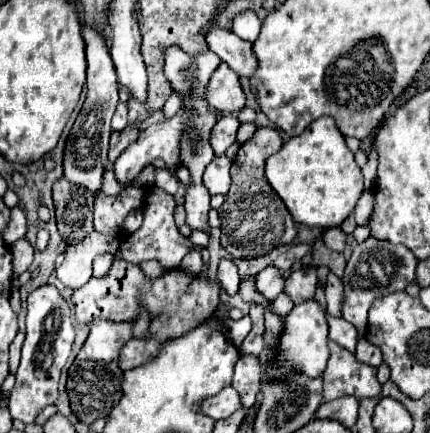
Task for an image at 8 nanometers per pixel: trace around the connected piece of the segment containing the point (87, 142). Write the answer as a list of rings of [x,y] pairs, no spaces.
[[[83,28],[83,38],[85,38],[85,52],[87,52],[87,90],[89,92],[65,144],[63,178],[69,180],[71,184],[83,186],[91,194],[97,194],[101,190],[103,172],[105,172],[103,162],[107,162],[107,152],[109,152],[111,116],[119,102],[119,96],[117,96],[119,82],[117,82],[115,66],[111,62],[105,38],[89,28]]]

